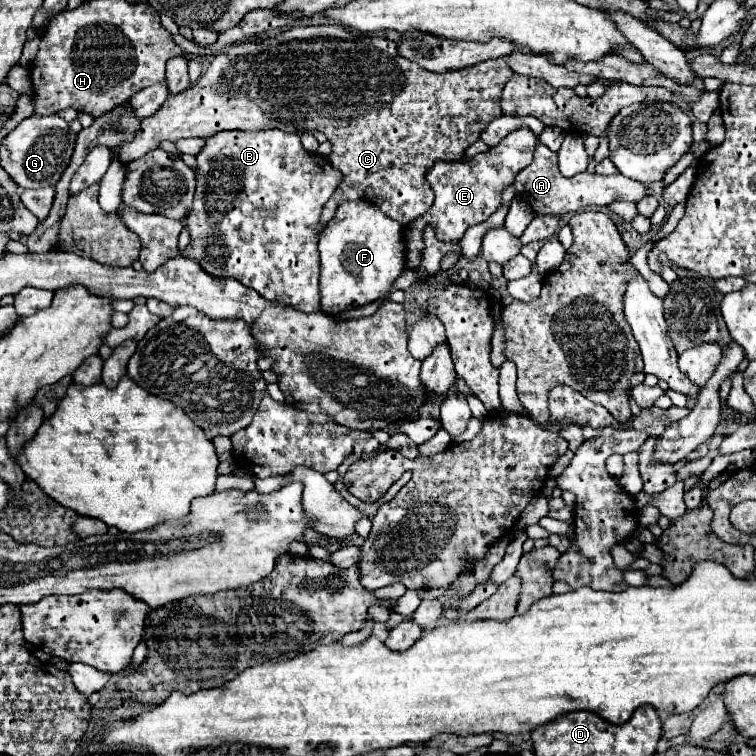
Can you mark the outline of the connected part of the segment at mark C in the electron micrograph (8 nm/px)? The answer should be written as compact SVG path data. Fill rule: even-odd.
M330 24L330 26L298 26L298 28L290 28L290 30L284 30L284 32L278 32L278 34L262 34L262 40L260 42L250 42L248 38L248 44L250 44L250 62L248 66L242 66L242 68L206 68L206 72L200 76L198 82L194 82L190 88L186 88L184 92L180 94L172 94L168 96L168 100L162 104L162 108L144 118L142 120L142 128L140 132L134 136L132 142L124 144L118 148L118 158L122 162L130 162L130 160L136 160L140 156L144 156L148 150L160 146L160 140L170 140L170 142L176 142L180 138L192 138L192 136L198 136L198 138L208 138L220 130L248 130L248 132L254 132L254 130L268 130L268 128L278 128L282 132L300 132L300 130L320 130L322 134L326 134L326 138L332 142L332 154L330 154L330 164L334 168L338 168L342 174L344 174L344 180L342 184L336 188L336 192L330 196L330 200L326 202L326 206L322 208L322 214L320 214L320 220L318 220L318 226L316 226L316 232L320 234L326 224L334 218L334 212L336 208L346 202L346 200L366 200L366 202L372 202L376 204L386 216L402 222L402 226L408 226L410 222L414 222L418 216L422 216L434 202L434 192L432 188L428 186L426 182L426 172L432 168L432 164L436 160L460 160L464 156L464 150L474 144L480 134L486 130L486 126L502 116L502 110L500 110L500 98L502 98L502 88L504 84L512 78L512 68L504 62L504 56L502 58L494 58L494 60L488 60L488 62L480 62L476 66L466 66L464 70L450 70L450 72L444 72L444 74L436 74L436 72L430 72L430 70L424 70L422 66L416 66L416 62L408 62L404 56L400 56L398 52L398 46L388 40L388 38L382 38L382 36L366 36L366 34L356 34L356 32L350 32L342 26L336 26L336 24ZM350 106L378 106L378 108L372 108L370 112L362 114L362 116L354 116L350 118Z

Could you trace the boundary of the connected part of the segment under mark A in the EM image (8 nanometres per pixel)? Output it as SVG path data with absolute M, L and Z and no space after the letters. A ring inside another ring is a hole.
M540 142L536 144L532 164L528 164L516 176L514 188L516 188L518 198L524 200L526 204L530 204L536 214L556 214L556 216L562 216L568 212L582 212L582 210L596 208L596 206L610 206L612 202L618 202L618 200L628 200L628 202L636 204L636 202L640 202L640 198L644 198L648 194L648 186L644 186L642 182L630 180L630 178L622 176L620 172L612 174L612 176L598 176L598 174L582 172L572 178L564 178L558 170L556 154Z

